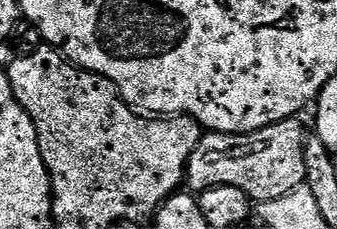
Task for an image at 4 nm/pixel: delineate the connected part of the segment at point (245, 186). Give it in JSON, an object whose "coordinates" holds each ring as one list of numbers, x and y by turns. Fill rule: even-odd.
{"coordinates":[[296,117,277,121,265,129,244,135,220,131,204,134,187,162,186,186,195,193,202,193,211,187,236,187,259,205,293,193,307,181,305,145,309,131,303,128,301,120]]}

